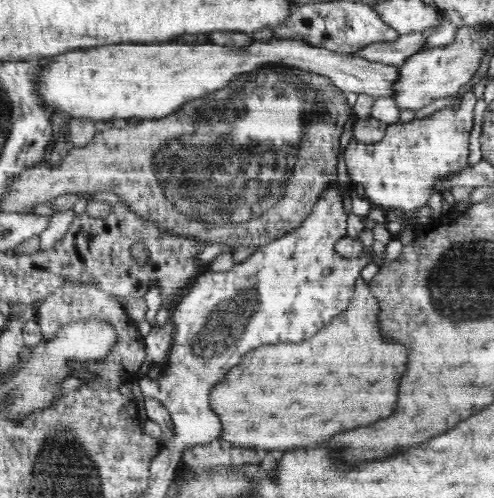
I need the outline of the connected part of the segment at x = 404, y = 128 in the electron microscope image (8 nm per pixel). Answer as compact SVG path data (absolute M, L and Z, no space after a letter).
M473 89L464 94L460 110L454 114L452 110L441 110L435 112L432 118L426 120L414 119L409 123L394 123L387 125L385 138L378 142L362 142L359 138L352 138L346 150L344 150L344 162L347 173L350 176L350 184L355 186L362 184L365 198L372 204L384 206L384 208L398 208L402 214L412 212L414 208L426 206L426 202L434 194L433 186L446 175L461 171L470 164L468 158L468 134L474 122L474 107L477 99Z

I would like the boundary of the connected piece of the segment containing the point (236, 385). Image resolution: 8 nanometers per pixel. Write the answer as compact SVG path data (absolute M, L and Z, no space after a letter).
M358 276L347 310L336 315L314 336L300 344L264 346L248 354L248 358L210 394L212 408L224 426L222 438L234 446L262 450L308 448L320 444L320 440L358 428L360 424L372 424L390 416L392 408L396 408L396 384L400 384L400 372L404 372L404 352L400 352L400 348L388 348L388 344L376 340L375 317L378 311L377 300L373 298L368 283Z

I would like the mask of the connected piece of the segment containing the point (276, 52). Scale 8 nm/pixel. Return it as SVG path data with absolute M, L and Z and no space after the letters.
M273 37L270 42L254 42L250 46L234 48L233 46L220 46L211 42L202 44L187 43L154 43L154 44L114 44L94 47L91 49L67 52L55 57L41 58L43 70L43 88L41 94L49 106L70 119L86 119L92 122L114 120L154 120L162 119L176 113L184 104L201 96L211 94L228 86L236 76L250 74L252 71L264 66L286 65L287 67L300 68L310 73L324 74L330 77L344 93L357 95L370 95L372 98L394 96L392 86L400 77L398 66L388 66L375 63L362 57L346 52L336 52L325 48L316 48L300 40L290 40Z

